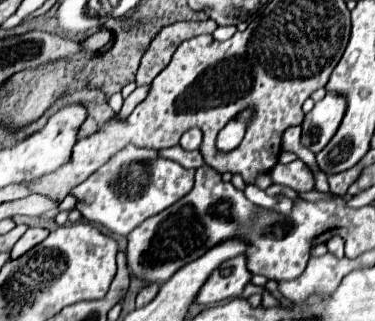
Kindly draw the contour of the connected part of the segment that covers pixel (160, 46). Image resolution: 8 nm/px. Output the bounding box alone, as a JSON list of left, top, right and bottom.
[136,19,216,85]

